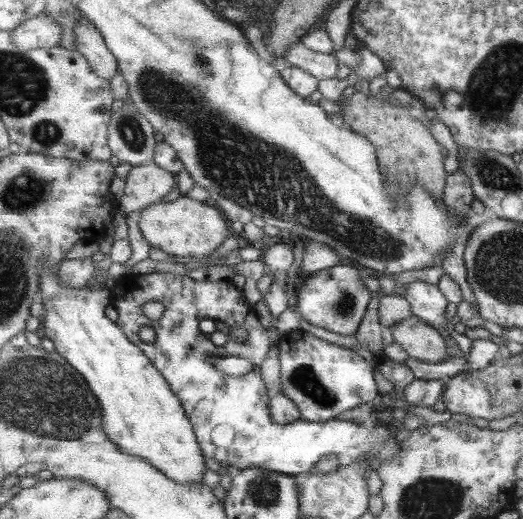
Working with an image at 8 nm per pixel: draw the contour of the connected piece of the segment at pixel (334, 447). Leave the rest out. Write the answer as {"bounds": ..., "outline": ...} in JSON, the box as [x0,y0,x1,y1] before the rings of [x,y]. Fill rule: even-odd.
{"bounds":[111,273,403,475],"outline":[[[133,273],[119,277],[111,290],[112,306],[118,312],[116,324],[154,362],[154,366],[182,400],[206,458],[217,460],[232,472],[262,468],[296,475],[313,472],[315,464],[330,454],[337,456],[340,464],[369,461],[375,470],[399,456],[399,450],[403,448],[400,438],[380,425],[365,428],[355,421],[338,418],[322,423],[301,418],[286,425],[273,420],[272,397],[261,372],[262,365],[269,357],[271,336],[265,326],[257,323],[254,308],[247,304],[247,292],[243,292],[243,287],[239,288],[235,280],[199,281],[181,274]],[[147,302],[163,305],[164,313],[159,320],[151,320],[145,316],[145,312],[141,312]],[[203,319],[226,323],[229,328],[243,328],[249,332],[247,341],[239,343],[237,339],[229,337],[225,345],[217,347],[210,342],[209,335],[199,330],[199,322]],[[144,326],[155,332],[154,342],[143,342],[139,336]],[[209,354],[239,356],[251,360],[255,369],[243,377],[225,375],[207,361]]]}

